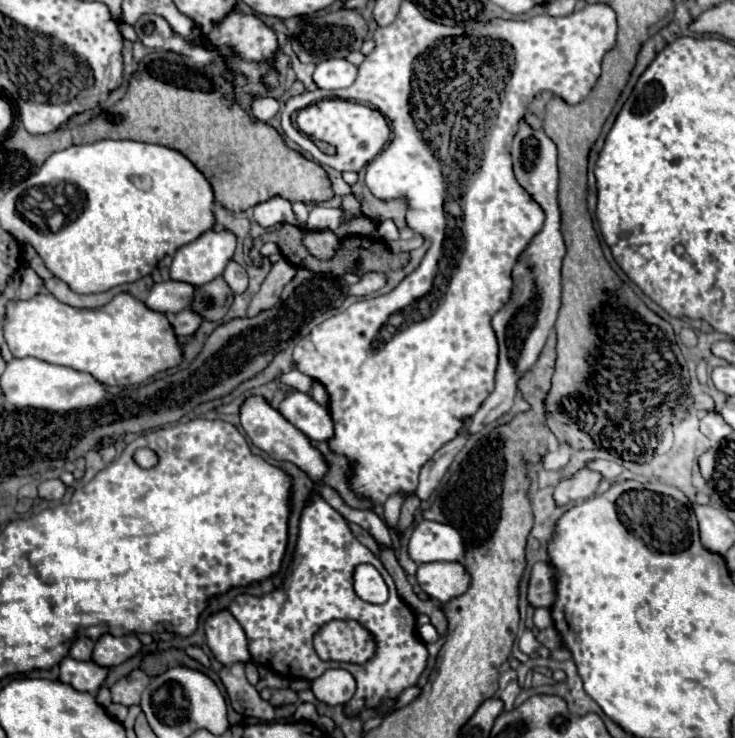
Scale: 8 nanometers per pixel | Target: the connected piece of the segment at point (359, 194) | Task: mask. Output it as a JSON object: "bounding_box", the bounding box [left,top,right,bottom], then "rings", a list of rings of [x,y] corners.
{"bounding_box":[354,172,396,222],"rings":[[[360,172],[360,180],[354,186],[356,186],[356,200],[362,206],[362,214],[378,220],[392,218],[396,222],[396,200],[378,200],[376,196],[372,196],[372,192],[368,192],[364,184],[362,172]]]}

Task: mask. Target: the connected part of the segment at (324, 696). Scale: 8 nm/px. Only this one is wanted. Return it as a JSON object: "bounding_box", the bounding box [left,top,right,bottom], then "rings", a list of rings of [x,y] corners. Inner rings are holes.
{"bounding_box":[312,670,356,706],"rings":[[[326,670],[320,678],[312,682],[314,696],[326,706],[346,704],[356,690],[356,680],[346,670]]]}

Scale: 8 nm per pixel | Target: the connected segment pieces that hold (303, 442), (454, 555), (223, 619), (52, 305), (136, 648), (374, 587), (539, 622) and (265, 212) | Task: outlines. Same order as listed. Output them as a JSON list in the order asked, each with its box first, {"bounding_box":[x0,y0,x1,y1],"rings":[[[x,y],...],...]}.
[{"bounding_box":[240,396,326,480],"rings":[[[248,396],[240,406],[240,424],[254,446],[268,452],[276,460],[288,460],[300,466],[310,478],[320,480],[326,472],[326,464],[316,448],[310,446],[310,440],[292,424],[288,422],[276,408],[270,406],[270,402],[264,396]]]},{"bounding_box":[408,520,464,562],"rings":[[[422,520],[412,532],[408,552],[416,562],[436,562],[436,560],[460,560],[464,556],[464,536],[456,532],[450,524],[440,524],[432,520]]]},{"bounding_box":[204,610,250,666],"rings":[[[228,610],[210,616],[204,628],[206,628],[206,644],[220,664],[232,666],[236,662],[250,660],[246,634]]]},{"bounding_box":[4,292,184,386],"rings":[[[48,292],[24,302],[10,302],[4,336],[16,358],[32,356],[48,364],[88,372],[106,386],[140,384],[158,372],[178,366],[184,358],[178,336],[172,336],[168,316],[152,312],[128,292],[114,296],[106,306],[94,310],[68,306]]]},{"bounding_box":[92,634,142,668],"rings":[[[104,634],[94,646],[92,660],[104,668],[112,668],[136,656],[140,650],[142,650],[142,642],[136,636],[114,638],[110,634]]]},{"bounding_box":[354,566,388,604],"rings":[[[356,566],[354,572],[356,594],[372,604],[384,604],[388,600],[388,586],[384,578],[372,578],[372,566]]]},{"bounding_box":[534,608,552,630],"rings":[[[536,608],[536,612],[534,612],[534,624],[540,630],[552,626],[552,612],[550,612],[550,608]]]},{"bounding_box":[254,196,296,228],"rings":[[[280,196],[268,200],[268,202],[262,202],[258,206],[254,206],[254,220],[262,226],[262,228],[270,228],[274,224],[280,224],[280,222],[292,222],[296,220],[294,216],[294,210],[292,210],[292,204]]]}]

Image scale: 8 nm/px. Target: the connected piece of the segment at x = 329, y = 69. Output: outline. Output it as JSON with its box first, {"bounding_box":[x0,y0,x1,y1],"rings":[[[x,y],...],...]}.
{"bounding_box":[314,58,358,90],"rings":[[[344,58],[324,60],[316,66],[314,82],[318,88],[328,88],[328,90],[348,88],[356,80],[356,72],[358,68]]]}

